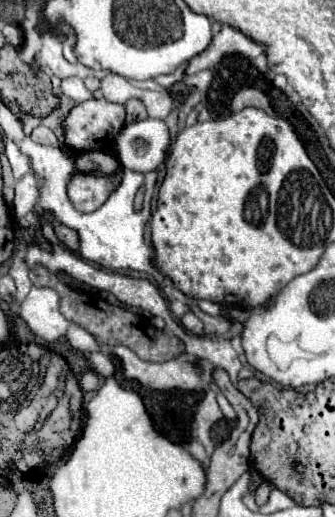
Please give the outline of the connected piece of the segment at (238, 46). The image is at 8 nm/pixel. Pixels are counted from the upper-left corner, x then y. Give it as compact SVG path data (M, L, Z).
M223 25L223 29L213 37L211 45L189 61L187 73L193 75L201 69L213 69L227 55L241 55L247 59L255 59L261 53L263 53L263 45L257 45L255 41L247 39L241 31Z

